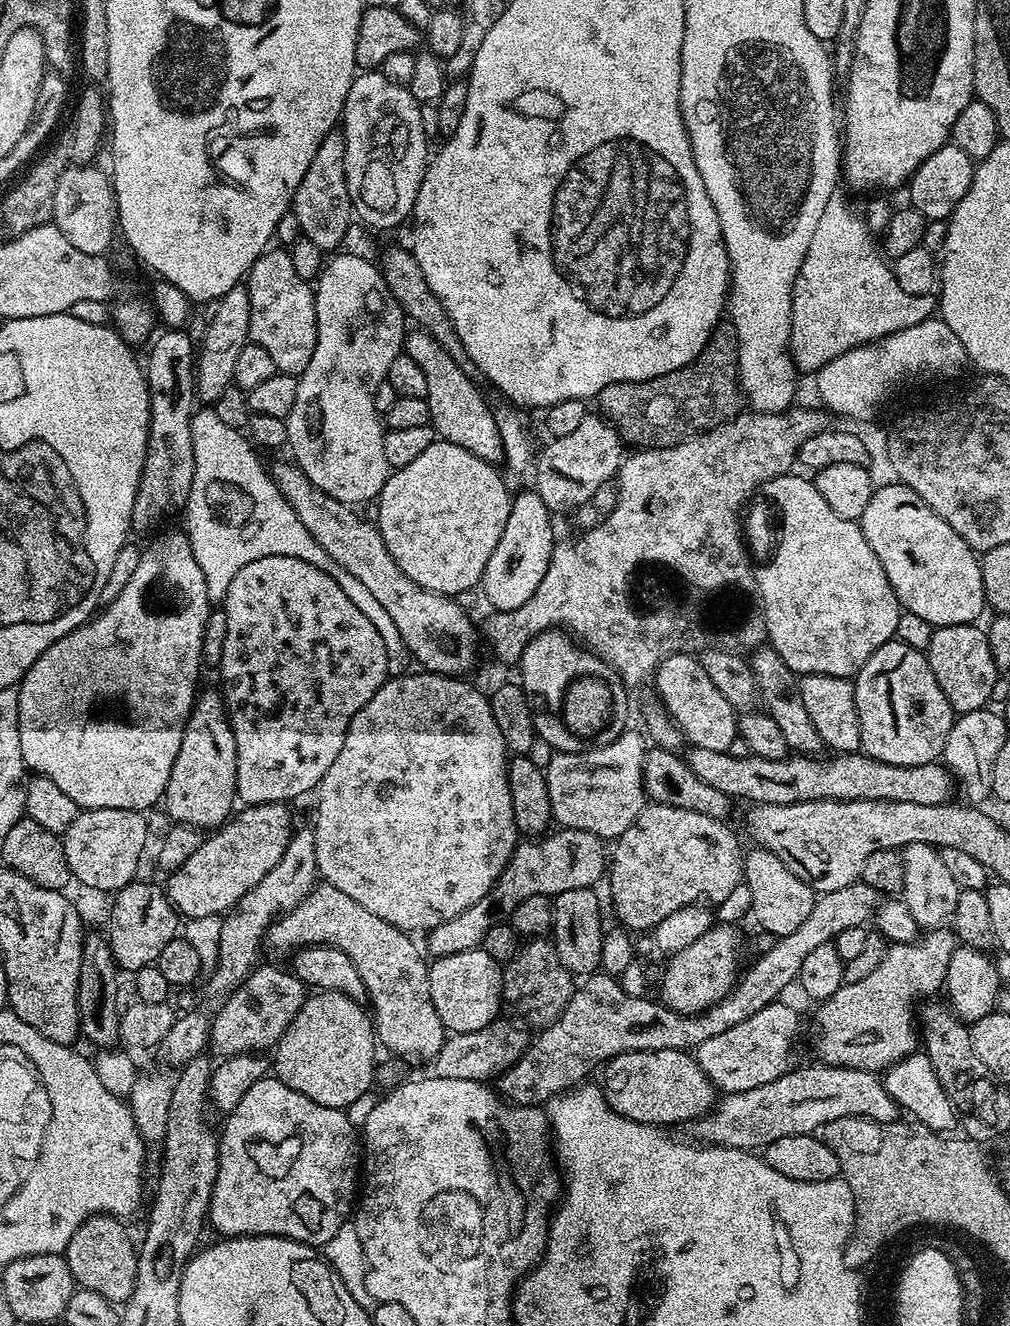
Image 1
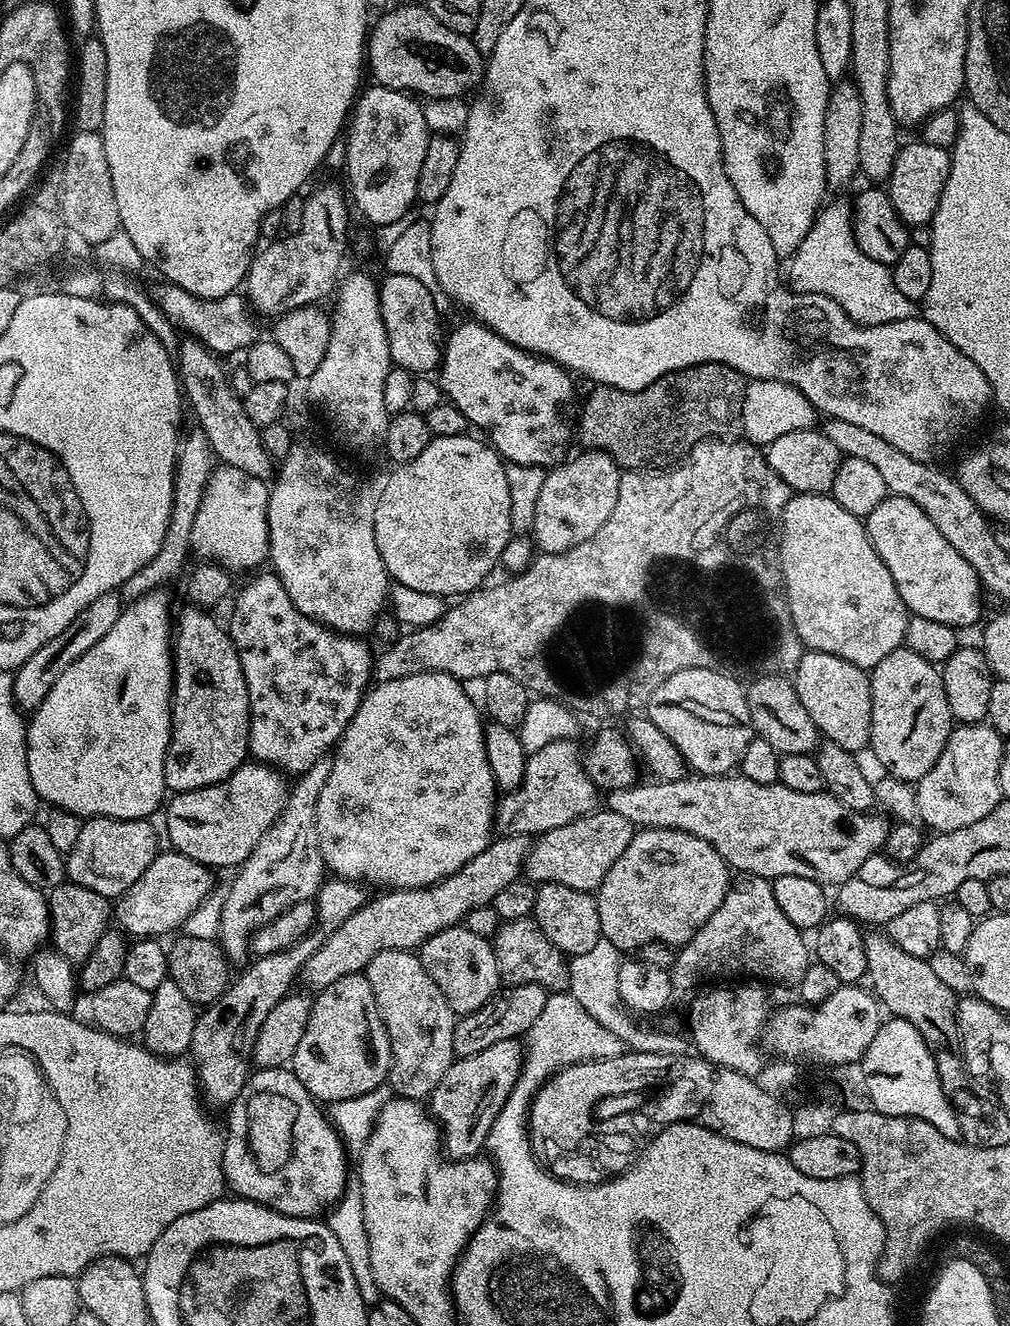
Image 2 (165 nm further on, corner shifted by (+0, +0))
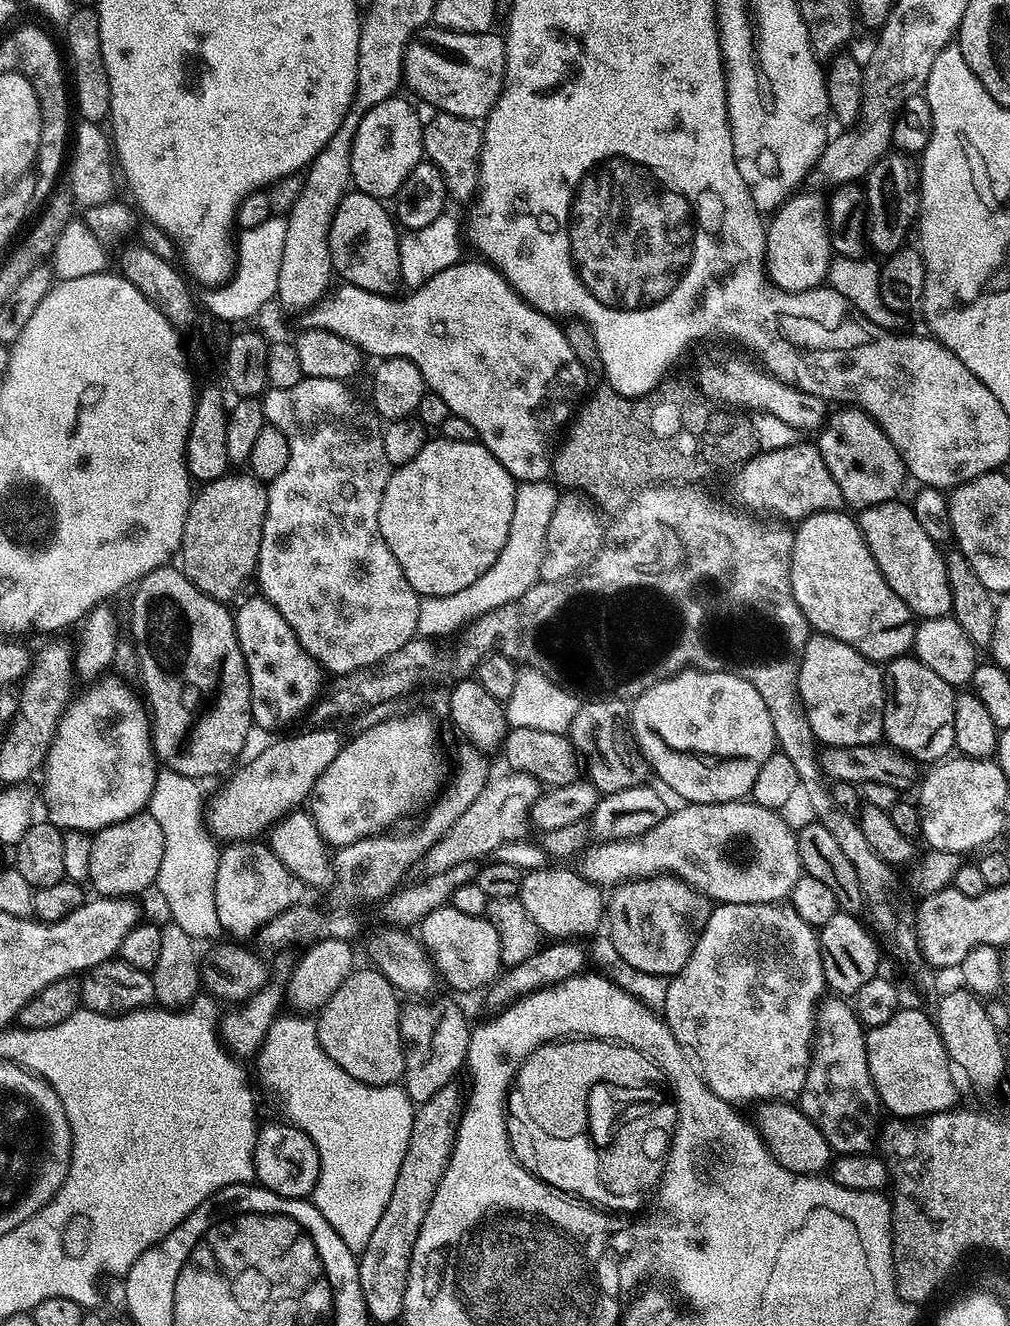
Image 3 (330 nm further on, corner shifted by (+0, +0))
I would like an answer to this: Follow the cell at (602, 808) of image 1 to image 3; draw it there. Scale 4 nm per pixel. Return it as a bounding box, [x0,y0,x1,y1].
[422,770,542,876]

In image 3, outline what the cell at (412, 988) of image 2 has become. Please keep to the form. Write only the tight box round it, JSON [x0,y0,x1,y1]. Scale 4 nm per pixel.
[400,1000,470,1105]

